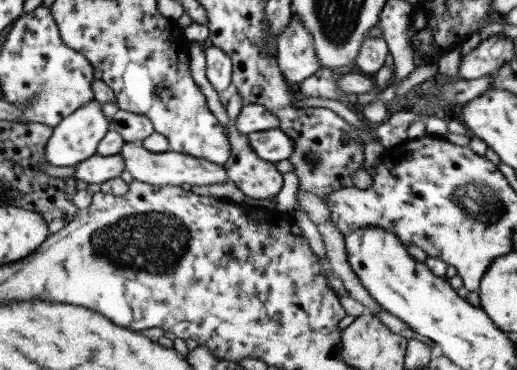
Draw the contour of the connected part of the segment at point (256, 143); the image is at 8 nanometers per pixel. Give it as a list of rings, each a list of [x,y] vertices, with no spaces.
[[[282,127],[248,134],[247,139],[258,157],[270,163],[284,161],[294,152],[293,142],[283,133]]]

